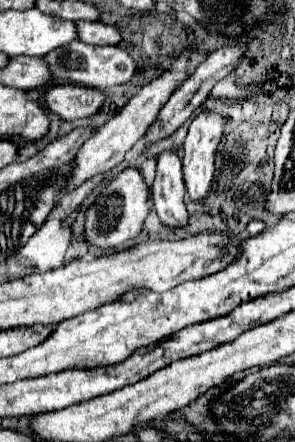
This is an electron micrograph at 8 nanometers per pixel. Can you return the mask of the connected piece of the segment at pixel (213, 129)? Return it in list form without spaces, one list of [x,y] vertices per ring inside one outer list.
[[[200,112],[186,134],[182,150],[184,182],[188,196],[196,202],[204,200],[214,176],[214,156],[220,144],[226,118],[218,112]]]

